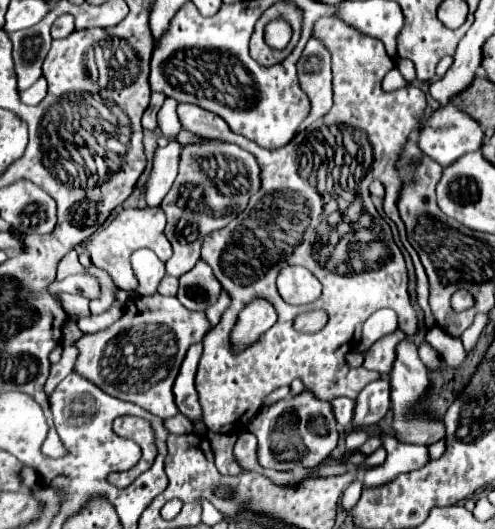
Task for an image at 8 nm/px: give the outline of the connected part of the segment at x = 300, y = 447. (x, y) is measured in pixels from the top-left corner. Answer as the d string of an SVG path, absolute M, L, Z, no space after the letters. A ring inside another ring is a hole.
M310 391L280 399L250 421L250 431L258 437L258 463L264 469L292 471L294 467L316 467L320 465L338 443L336 417L328 401L318 401ZM302 403L302 405L298 405Z

